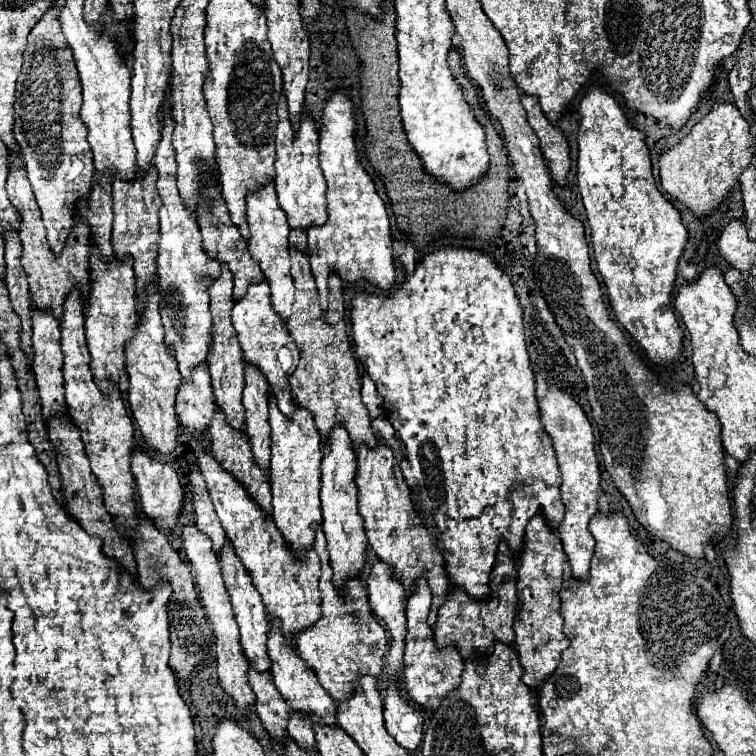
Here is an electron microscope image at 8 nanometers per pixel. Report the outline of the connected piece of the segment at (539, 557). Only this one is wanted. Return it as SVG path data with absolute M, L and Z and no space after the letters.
M538 512L526 526L524 544L518 554L518 610L514 618L516 632L516 652L520 656L520 664L524 666L522 680L530 688L538 688L542 680L548 678L558 666L560 652L568 646L568 638L564 636L564 622L560 616L560 588L566 554L562 550L562 542L558 534L548 526L546 516Z

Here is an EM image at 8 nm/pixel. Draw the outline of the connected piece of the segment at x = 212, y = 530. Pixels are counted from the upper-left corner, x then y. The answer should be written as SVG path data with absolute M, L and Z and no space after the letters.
M196 462L188 464L188 484L192 488L192 506L194 506L194 516L196 516L196 524L198 528L210 536L212 540L212 548L214 552L218 554L224 540L226 540L226 534L222 530L222 524L218 522L218 516L216 516L216 510L210 502L210 496L208 496L208 490L206 490L206 484L202 480L202 474L198 472L198 466Z

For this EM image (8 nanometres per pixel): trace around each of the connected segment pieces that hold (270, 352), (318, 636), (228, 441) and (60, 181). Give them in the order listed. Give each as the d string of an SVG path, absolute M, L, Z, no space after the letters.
M266 278L262 282L250 284L246 288L246 294L234 302L232 324L236 328L238 342L244 352L244 360L252 362L254 366L258 366L264 372L264 376L270 384L270 392L278 398L278 408L290 416L292 414L292 404L290 404L292 392L288 390L288 378L294 372L294 368L298 366L300 350L298 350L294 338L290 338L286 322L282 320L280 314L276 314L272 302L270 302L270 286L266 284Z
M314 524L314 550L320 556L322 562L322 576L320 576L320 608L322 616L314 626L308 626L306 630L300 630L294 634L294 642L298 646L300 656L306 660L308 668L312 668L320 680L320 684L328 690L328 694L334 700L346 700L348 694L358 684L360 674L370 674L378 678L382 684L380 672L384 668L384 654L388 652L388 638L382 624L374 618L368 606L368 592L364 586L362 576L348 578L342 588L336 588L332 582L332 566L330 556L326 550L326 538L320 524Z
M216 408L212 420L210 420L210 426L208 426L208 432L210 432L210 440L212 440L212 454L218 458L218 462L230 470L240 482L246 484L248 492L252 494L252 498L262 506L266 508L268 512L272 510L272 492L270 492L270 482L268 482L268 474L264 468L260 468L256 462L254 462L254 454L252 454L252 446L250 446L250 438L246 436L246 432L242 430L234 430L228 422L226 422L226 414L222 414L220 408Z
M50 8L44 18L32 28L28 34L28 46L24 50L24 66L16 82L16 102L14 102L14 138L24 154L28 180L32 184L36 202L42 210L42 222L48 230L48 244L54 254L60 254L64 248L64 240L72 228L74 206L78 198L86 198L92 186L94 164L90 146L86 140L86 126L80 120L80 106L82 106L82 90L80 78L76 72L76 64L72 58L72 50L60 30L60 22L56 18L56 10Z

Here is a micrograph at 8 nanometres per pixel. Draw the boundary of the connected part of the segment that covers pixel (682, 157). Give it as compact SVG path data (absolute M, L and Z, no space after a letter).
M718 102L700 118L692 130L660 156L662 188L686 204L696 216L712 214L738 182L740 172L751 163L754 155L754 136L740 110L730 102Z

